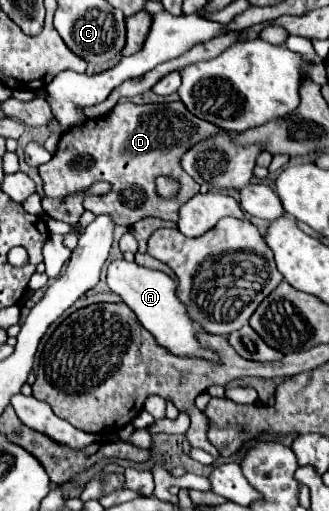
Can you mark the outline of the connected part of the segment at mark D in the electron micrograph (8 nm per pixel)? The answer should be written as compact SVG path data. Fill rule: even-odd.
M178 100L170 104L146 104L118 102L114 110L104 118L88 120L84 126L62 136L56 154L50 162L38 168L44 180L44 192L48 198L66 198L70 194L88 192L94 182L108 182L112 188L108 194L84 196L84 210L92 214L106 214L118 226L132 226L142 218L178 220L178 210L184 202L200 190L200 185L180 166L180 154L196 142L216 134L218 128L196 118ZM156 176L168 176L180 182L180 192L174 198L160 198L156 192Z

